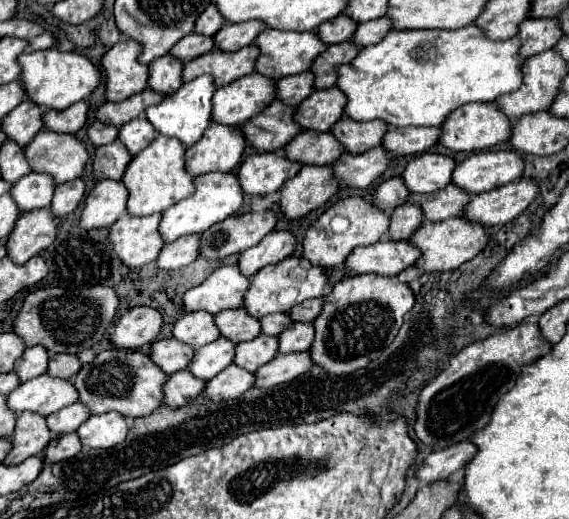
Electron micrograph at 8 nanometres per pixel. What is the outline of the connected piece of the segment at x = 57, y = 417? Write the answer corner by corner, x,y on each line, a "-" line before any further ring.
74,403
48,415
46,423
52,437
62,437
66,433
74,433
88,417
90,417
90,411
82,403

